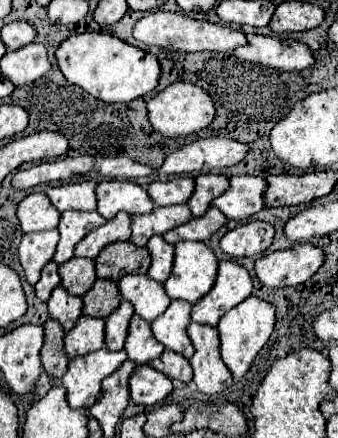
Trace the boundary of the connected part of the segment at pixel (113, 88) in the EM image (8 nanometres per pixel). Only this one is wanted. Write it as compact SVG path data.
M84 32L70 36L56 50L56 58L70 84L84 88L88 94L104 102L132 102L154 90L160 80L160 62L152 54L106 32Z

